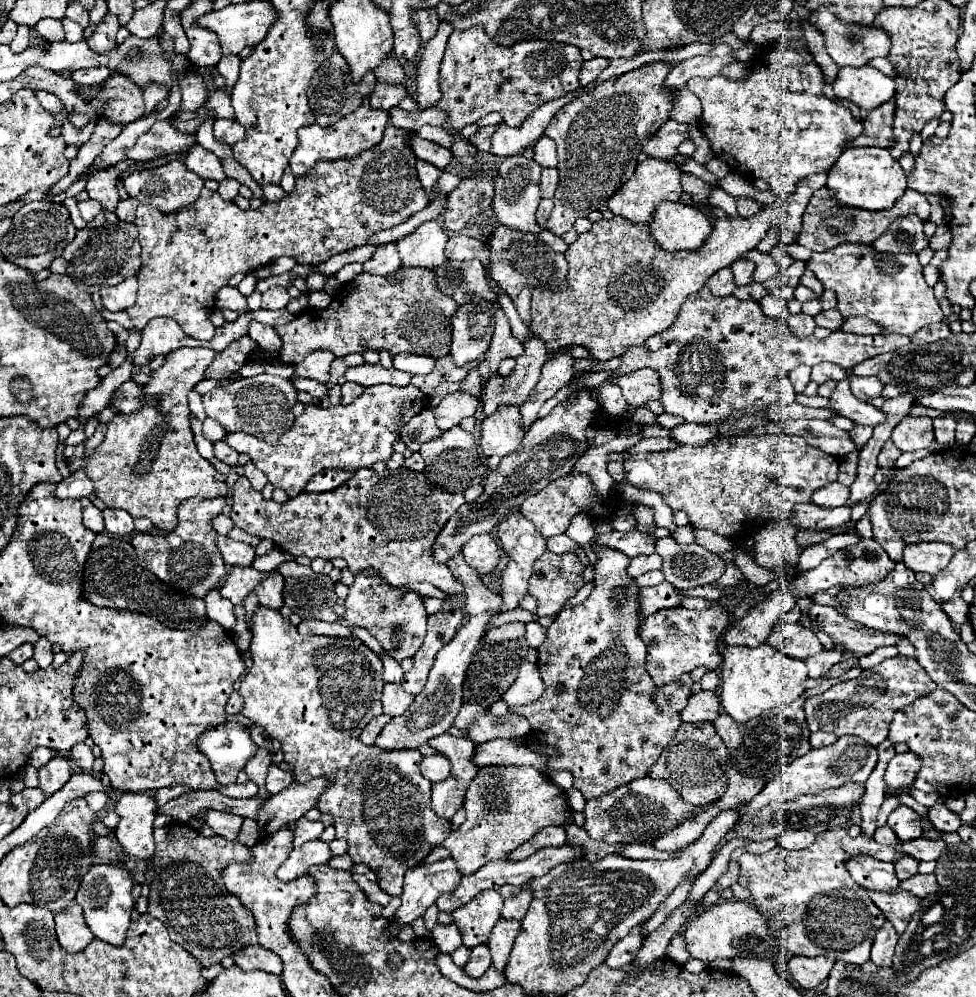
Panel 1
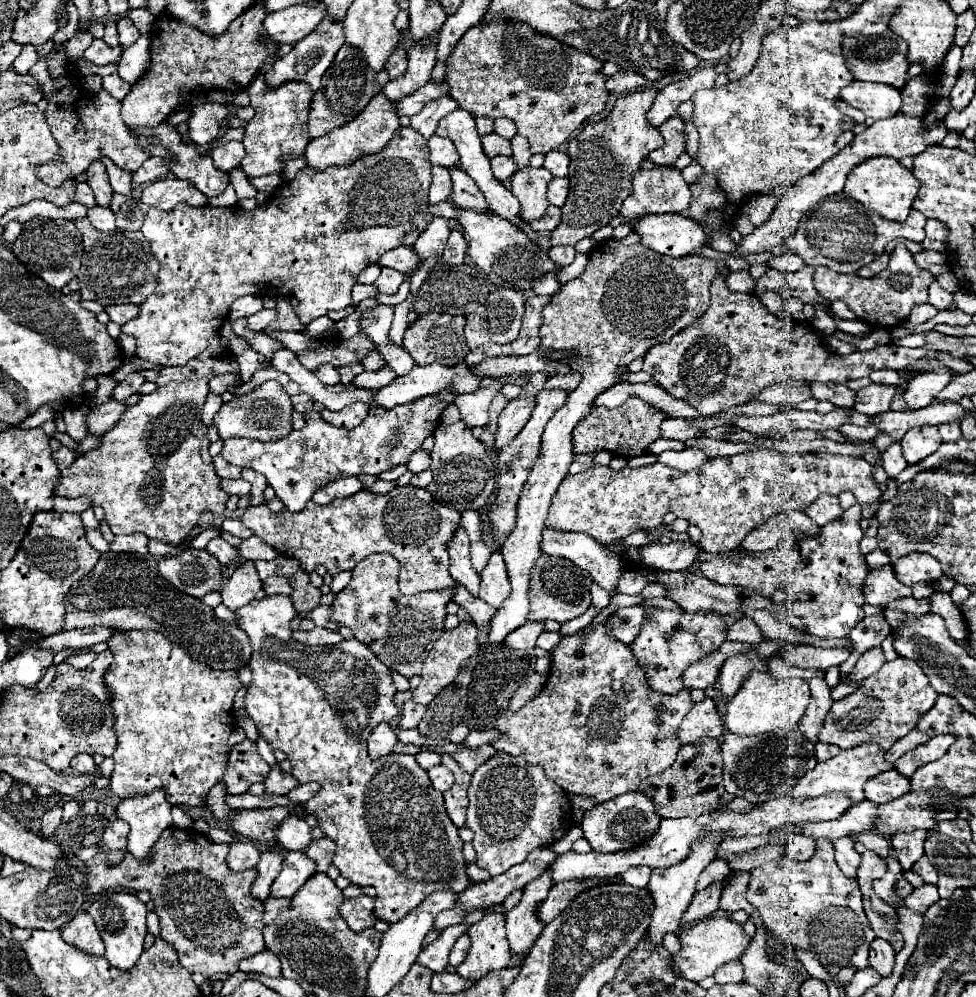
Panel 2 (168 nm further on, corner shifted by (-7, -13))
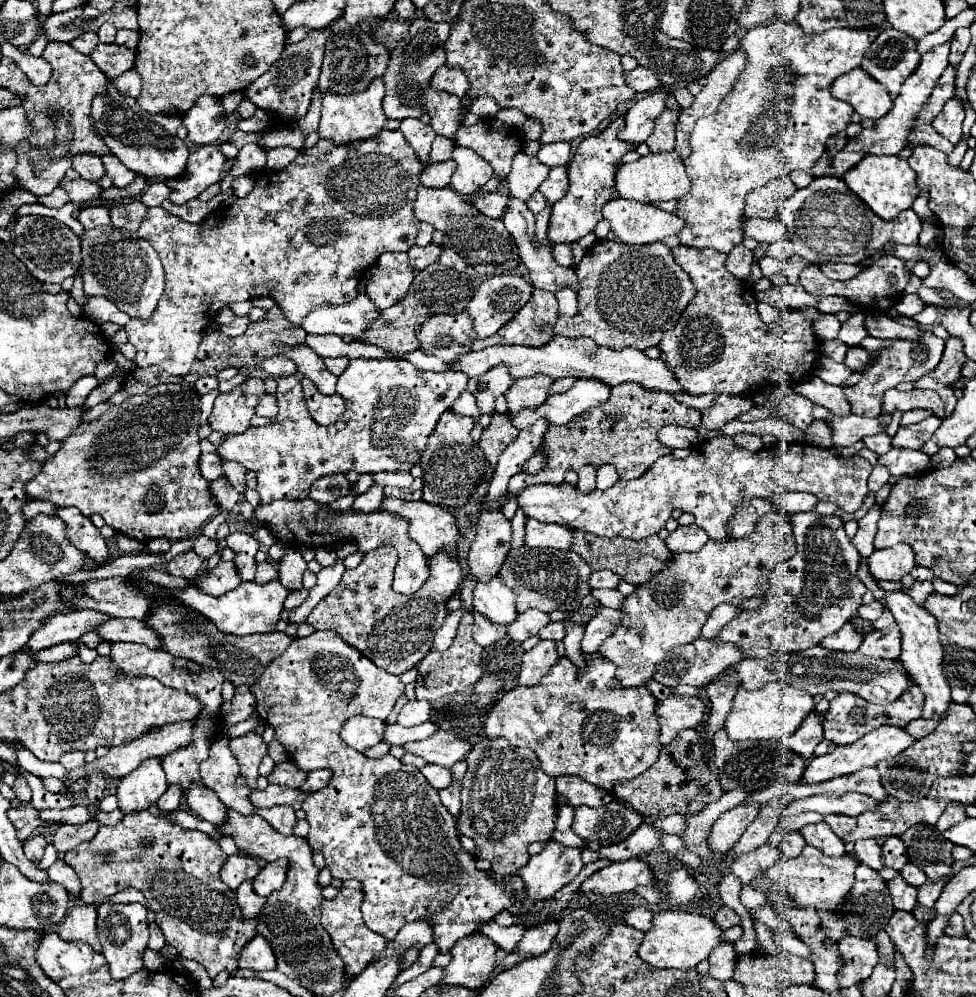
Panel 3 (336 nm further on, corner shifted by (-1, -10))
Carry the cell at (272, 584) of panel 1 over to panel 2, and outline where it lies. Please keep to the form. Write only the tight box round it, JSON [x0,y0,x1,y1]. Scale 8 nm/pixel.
[264,576,292,594]

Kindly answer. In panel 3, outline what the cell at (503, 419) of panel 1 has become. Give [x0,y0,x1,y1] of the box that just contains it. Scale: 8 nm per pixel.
[506,375,552,417]

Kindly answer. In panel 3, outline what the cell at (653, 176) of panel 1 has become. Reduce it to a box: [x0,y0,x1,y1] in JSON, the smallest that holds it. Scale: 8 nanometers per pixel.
[616,151,690,205]

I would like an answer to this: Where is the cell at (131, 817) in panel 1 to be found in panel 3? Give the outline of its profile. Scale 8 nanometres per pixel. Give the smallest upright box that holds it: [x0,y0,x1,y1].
[116,757,168,813]

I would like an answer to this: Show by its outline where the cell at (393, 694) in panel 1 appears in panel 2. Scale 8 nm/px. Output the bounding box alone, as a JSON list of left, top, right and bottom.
[400,700,426,728]

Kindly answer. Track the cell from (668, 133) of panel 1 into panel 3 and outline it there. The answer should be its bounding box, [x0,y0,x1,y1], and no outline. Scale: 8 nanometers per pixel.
[646,109,678,153]

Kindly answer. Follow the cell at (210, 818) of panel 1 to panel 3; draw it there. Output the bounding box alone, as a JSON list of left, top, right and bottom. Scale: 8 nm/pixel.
[220,853,260,889]

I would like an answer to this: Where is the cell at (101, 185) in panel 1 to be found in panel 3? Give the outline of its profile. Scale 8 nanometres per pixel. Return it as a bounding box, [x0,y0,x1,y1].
[72,153,106,183]

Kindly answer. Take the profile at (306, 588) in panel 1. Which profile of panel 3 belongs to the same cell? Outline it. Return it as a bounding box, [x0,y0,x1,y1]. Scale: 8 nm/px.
[278,549,306,591]

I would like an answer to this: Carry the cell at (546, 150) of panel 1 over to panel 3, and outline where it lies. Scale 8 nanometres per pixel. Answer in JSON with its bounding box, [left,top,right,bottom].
[536,143,570,167]

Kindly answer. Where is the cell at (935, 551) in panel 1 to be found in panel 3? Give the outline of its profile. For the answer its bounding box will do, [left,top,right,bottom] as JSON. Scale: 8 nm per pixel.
[868,545,916,581]

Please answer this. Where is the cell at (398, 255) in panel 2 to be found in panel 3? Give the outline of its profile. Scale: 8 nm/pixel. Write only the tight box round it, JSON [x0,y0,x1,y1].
[408,243,442,271]

